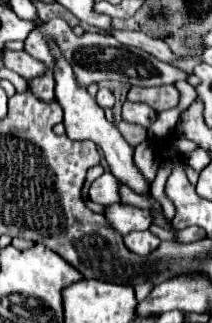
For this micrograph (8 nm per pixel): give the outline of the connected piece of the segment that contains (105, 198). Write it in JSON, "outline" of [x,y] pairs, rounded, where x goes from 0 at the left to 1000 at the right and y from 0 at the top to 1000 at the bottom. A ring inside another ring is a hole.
{"outline":[[[491,533],[472,551],[453,551],[415,588],[425,619],[462,632],[538,632],[557,625],[557,557],[519,539]]]}

